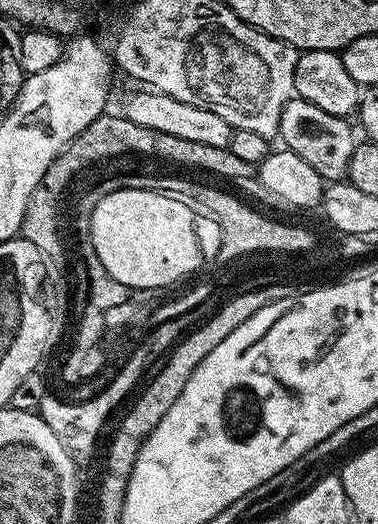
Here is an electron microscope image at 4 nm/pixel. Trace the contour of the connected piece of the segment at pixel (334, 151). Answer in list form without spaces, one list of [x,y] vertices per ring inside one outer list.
[[[295,96],[288,104],[284,104],[284,112],[280,112],[278,138],[285,149],[296,152],[300,160],[312,164],[312,168],[316,168],[316,172],[320,172],[320,176],[327,183],[341,182],[346,178],[346,169],[352,160],[352,152],[356,145],[354,130],[348,123],[346,118],[332,116],[332,112],[324,112],[324,108],[316,108],[316,104],[308,104],[308,100]]]

